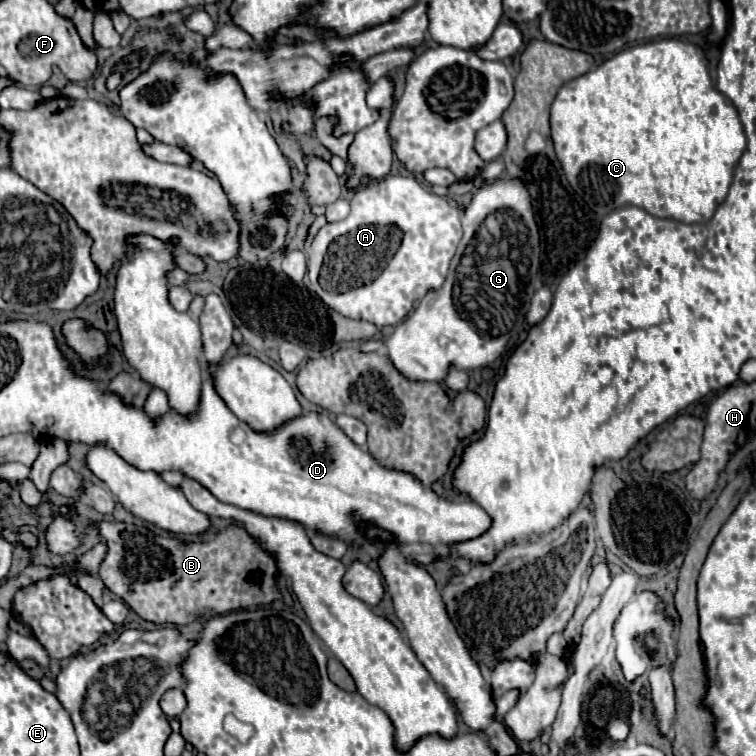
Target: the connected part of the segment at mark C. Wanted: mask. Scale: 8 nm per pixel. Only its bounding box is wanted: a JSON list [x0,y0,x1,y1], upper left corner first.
[550,37,746,224]

